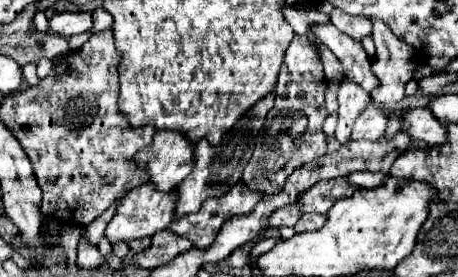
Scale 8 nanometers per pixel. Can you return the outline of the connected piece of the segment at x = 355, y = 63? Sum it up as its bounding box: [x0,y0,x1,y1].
[311,24,379,92]

